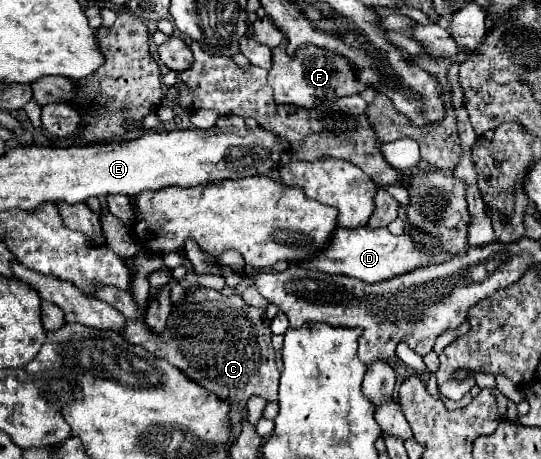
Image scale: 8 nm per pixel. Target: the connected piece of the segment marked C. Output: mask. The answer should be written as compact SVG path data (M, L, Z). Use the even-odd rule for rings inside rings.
M200 288L192 294L186 294L182 304L172 312L166 332L154 334L142 320L128 320L124 328L124 338L132 344L138 344L152 352L158 358L164 358L166 362L178 366L188 378L196 380L206 390L214 392L222 400L230 404L230 418L232 428L236 434L240 434L240 408L248 402L250 396L262 396L264 400L276 400L276 350L272 348L272 332L262 322L264 308L252 308L248 306L240 296L224 296L210 288Z

